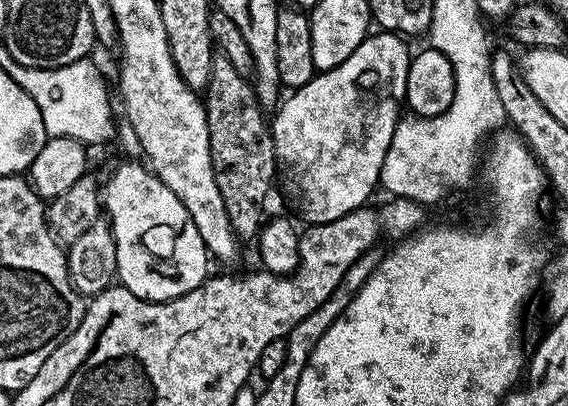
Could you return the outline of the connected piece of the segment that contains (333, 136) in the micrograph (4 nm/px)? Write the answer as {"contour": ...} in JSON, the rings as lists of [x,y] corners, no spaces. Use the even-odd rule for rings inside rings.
{"contour":[[[374,32],[339,67],[318,72],[309,83],[292,90],[290,97],[280,102],[277,118],[274,116],[271,121],[273,146],[280,162],[279,181],[285,184],[286,195],[297,204],[309,225],[331,223],[362,208],[373,188],[378,188],[387,147],[391,147],[393,132],[399,127],[397,116],[403,110],[411,60],[405,45],[406,38],[396,33]]]}

